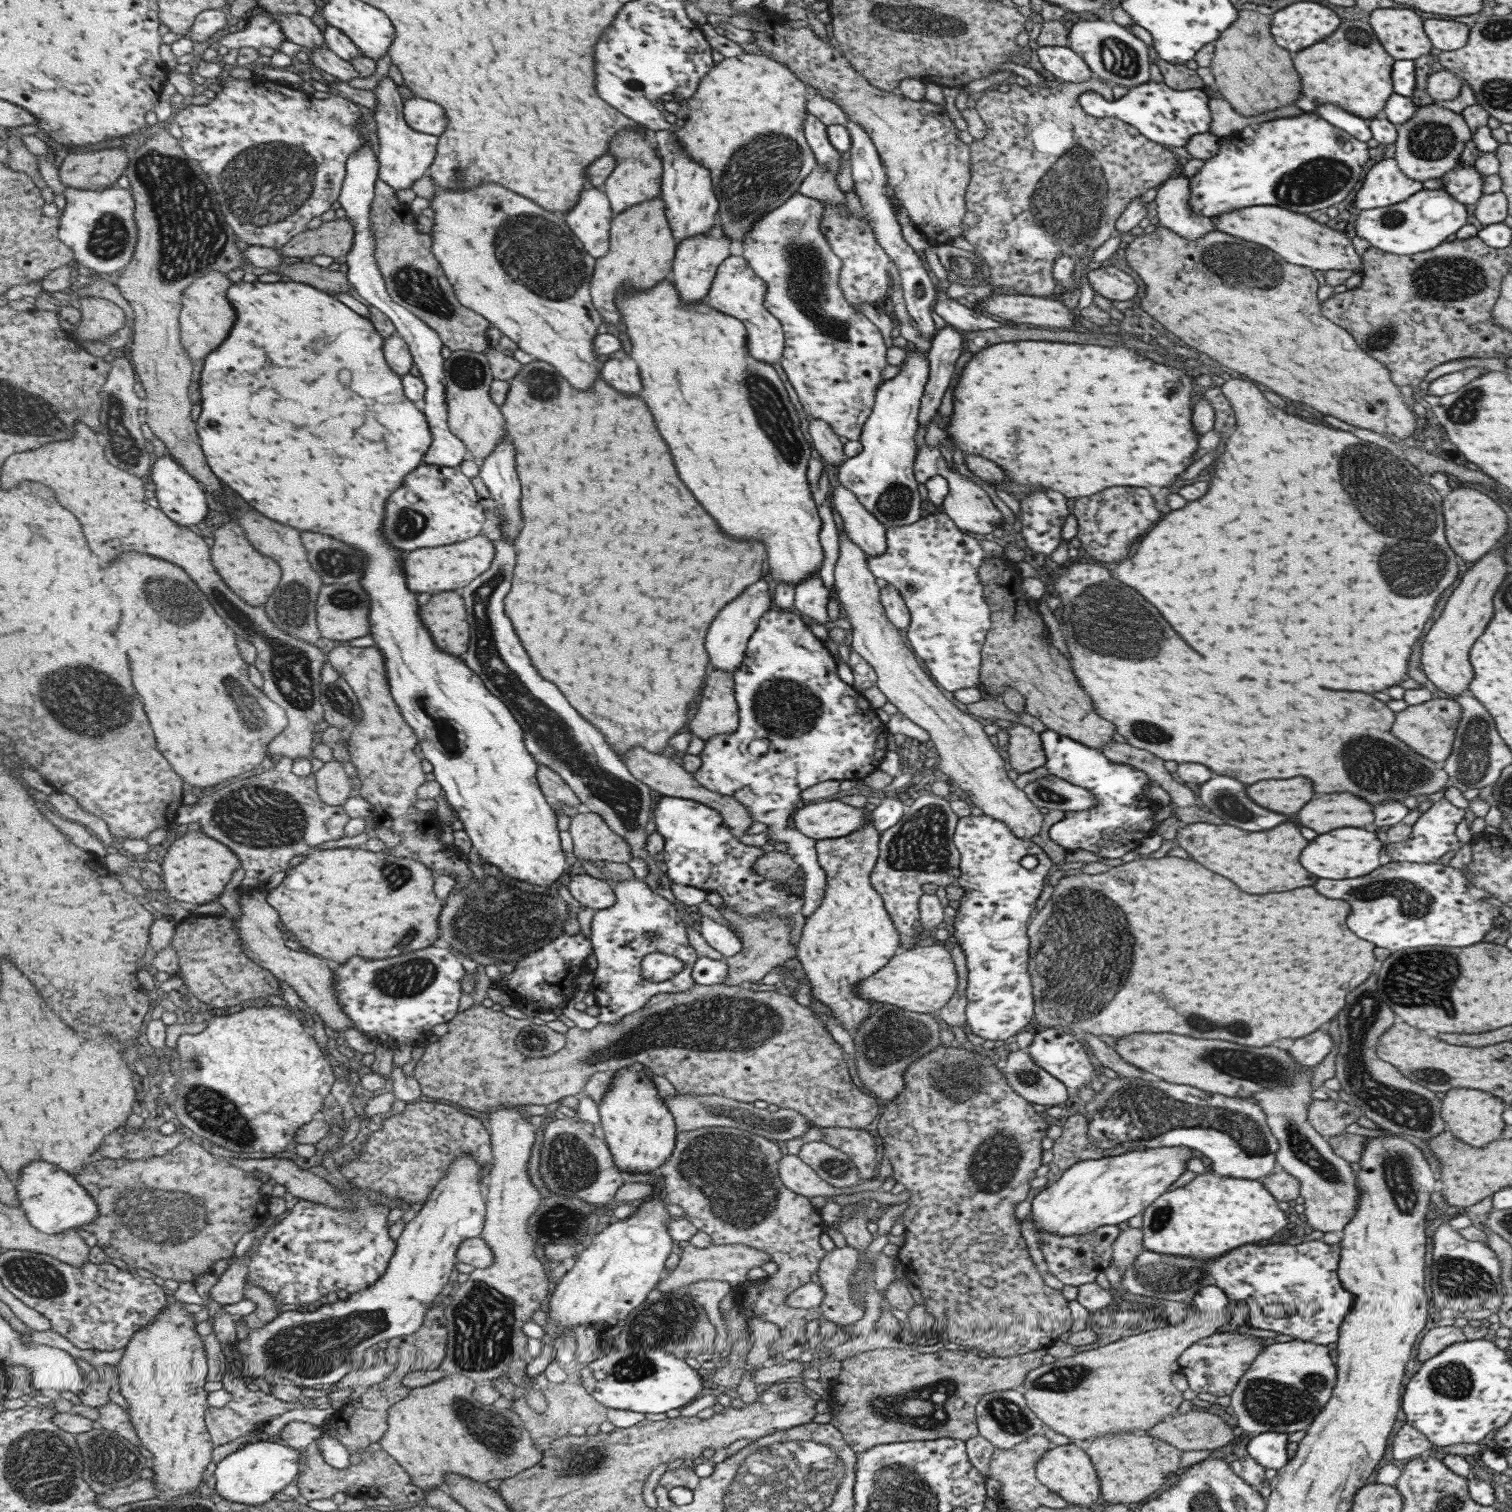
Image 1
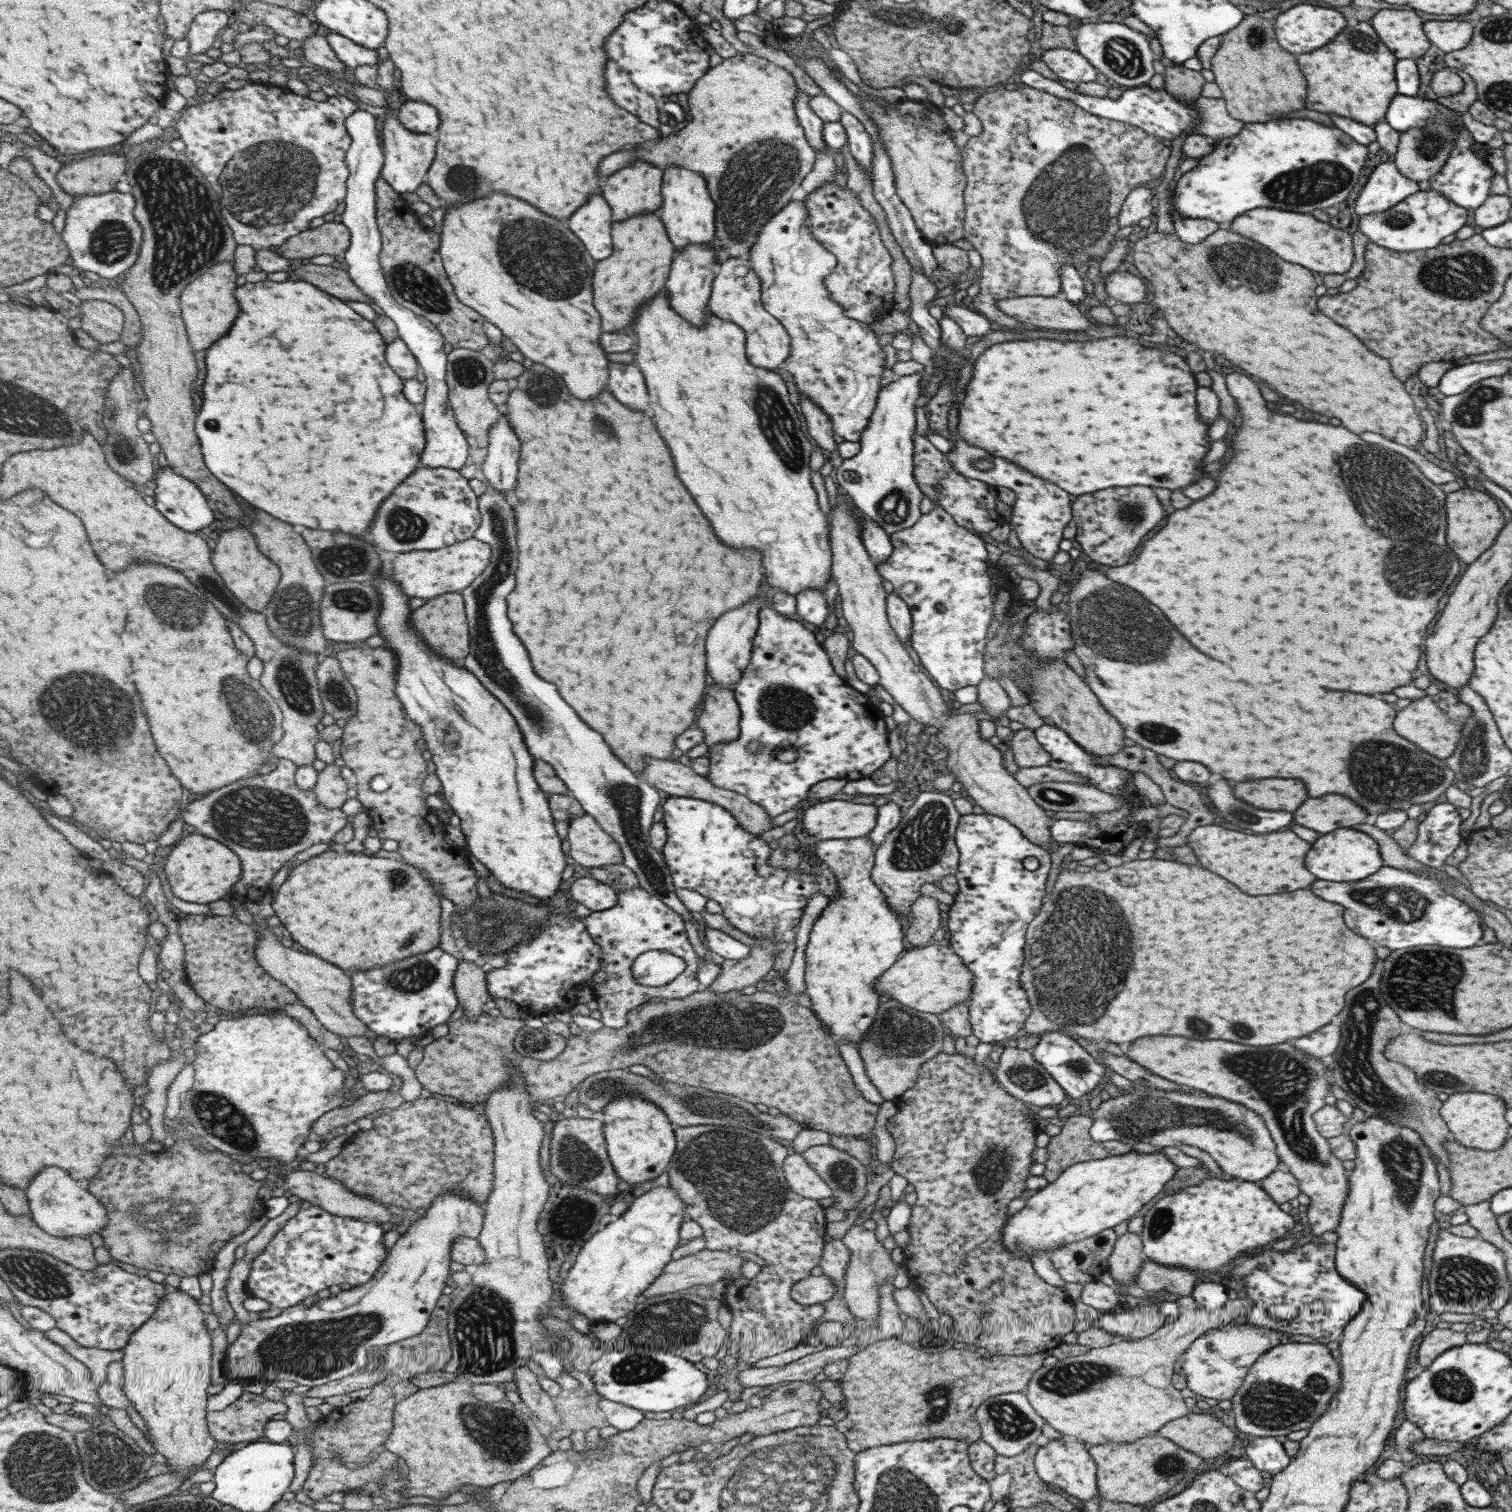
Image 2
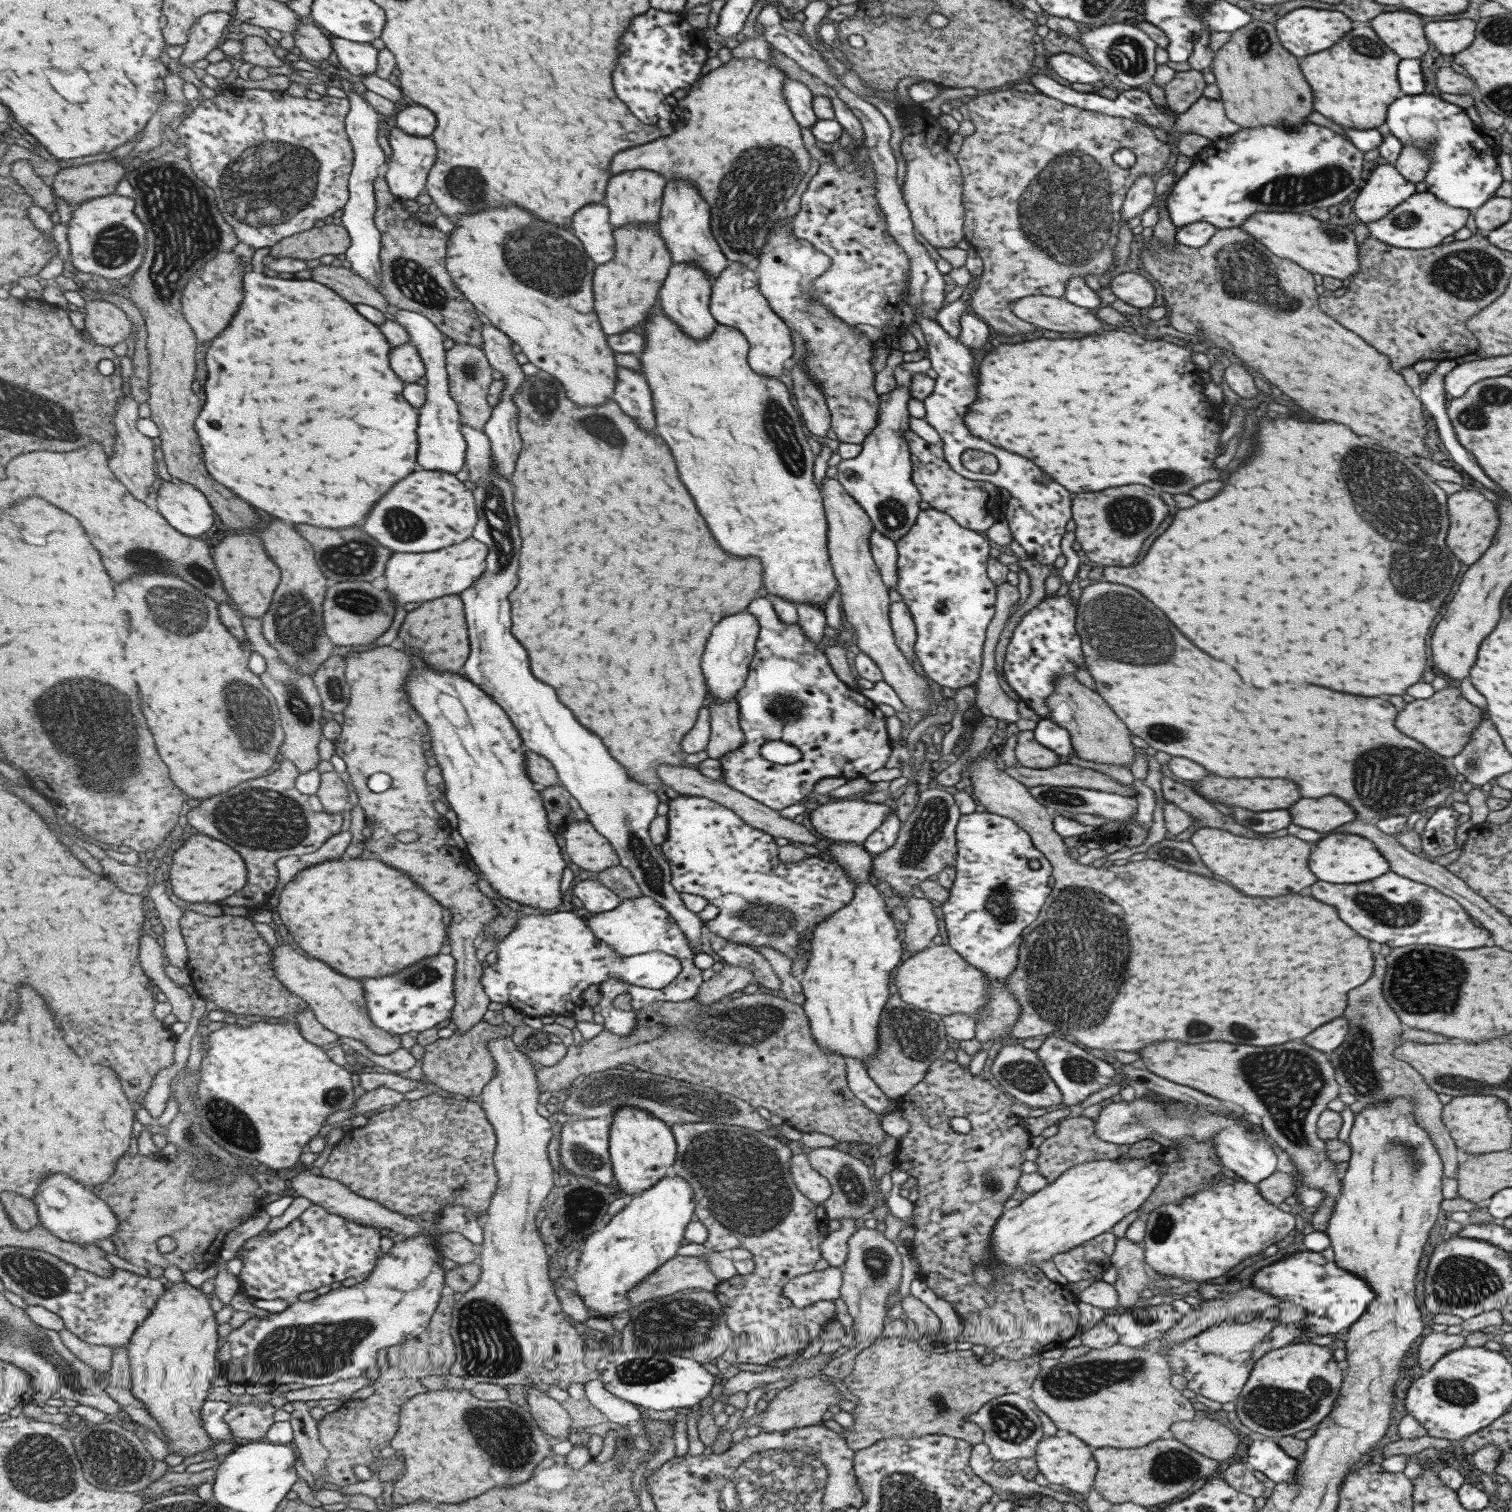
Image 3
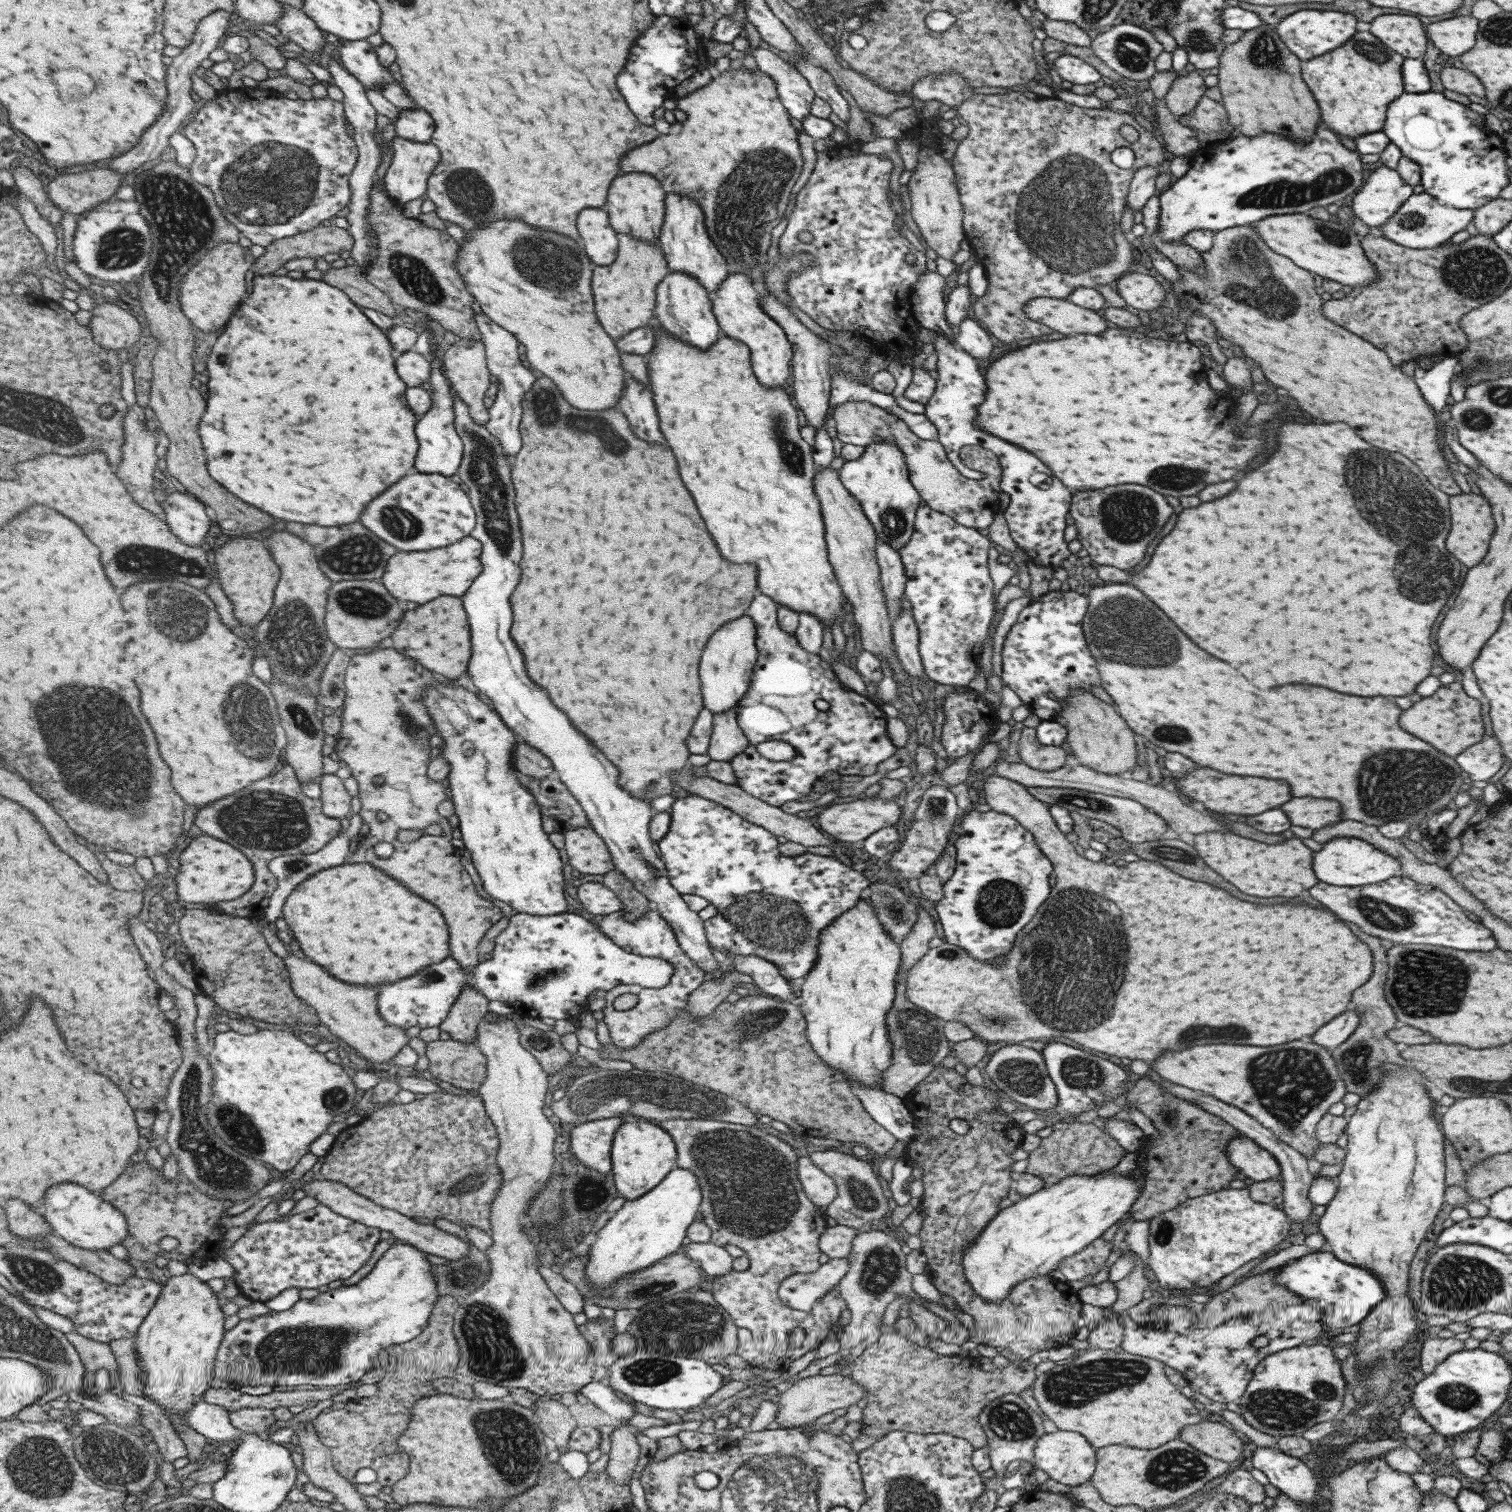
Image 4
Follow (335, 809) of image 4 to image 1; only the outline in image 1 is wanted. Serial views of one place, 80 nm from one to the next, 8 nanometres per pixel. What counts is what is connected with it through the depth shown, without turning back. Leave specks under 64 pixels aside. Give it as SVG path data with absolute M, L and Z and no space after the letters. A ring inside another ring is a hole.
M338 761L326 762L316 773L320 796L331 806L341 806L347 798L358 791L351 784L351 777L343 763Z

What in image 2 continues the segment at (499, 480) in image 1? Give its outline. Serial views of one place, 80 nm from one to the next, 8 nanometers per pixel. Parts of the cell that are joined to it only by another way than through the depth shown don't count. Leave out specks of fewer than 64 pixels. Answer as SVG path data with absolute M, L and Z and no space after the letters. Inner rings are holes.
M504 416L490 432L490 446L484 463L479 468L479 476L501 492L511 492L517 486L521 440L513 432L510 421Z

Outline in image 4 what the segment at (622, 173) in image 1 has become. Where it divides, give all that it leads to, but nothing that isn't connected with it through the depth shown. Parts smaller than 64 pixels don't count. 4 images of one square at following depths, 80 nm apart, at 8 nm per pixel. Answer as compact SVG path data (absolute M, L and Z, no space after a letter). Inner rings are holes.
M647 173L623 174L617 176L615 180L611 180L611 196L607 196L607 204L603 204L603 208L607 208L607 216L609 224L613 226L616 234L629 234L635 240L647 241L648 243L659 243L658 235L665 218L665 192L656 177L651 178Z

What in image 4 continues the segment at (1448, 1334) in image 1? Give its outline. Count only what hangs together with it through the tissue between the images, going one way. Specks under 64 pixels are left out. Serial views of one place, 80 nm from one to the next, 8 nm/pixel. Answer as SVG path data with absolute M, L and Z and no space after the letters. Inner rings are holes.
M1429 1336L1422 1343L1420 1350L1420 1369L1425 1375L1431 1374L1436 1364L1439 1364L1452 1352L1463 1349L1463 1341L1451 1338Z

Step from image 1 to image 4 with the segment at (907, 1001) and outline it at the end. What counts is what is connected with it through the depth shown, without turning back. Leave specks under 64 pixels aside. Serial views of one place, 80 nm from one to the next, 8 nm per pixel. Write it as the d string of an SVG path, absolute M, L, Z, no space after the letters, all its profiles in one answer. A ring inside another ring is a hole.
M991 772L985 776L985 780L981 784L981 794L991 810L1011 816L1011 819L1014 819L1034 836L1037 848L1051 863L1052 872L1056 876L1055 884L1050 888L1047 898L1031 917L1031 920L1022 926L1016 934L1014 943L1005 957L1001 957L993 963L983 963L971 959L962 948L944 942L935 948L928 948L927 952L905 971L904 983L905 998L909 1002L916 1004L941 1021L961 1021L974 1032L975 1038L979 1038L983 1042L991 1040L1026 1044L1034 1040L1059 1041L1063 1044L1071 1044L1075 1048L1079 1046L1085 1050L1103 1052L1103 1054L1117 1058L1143 1060L1147 1064L1151 1060L1155 1060L1155 1056L1159 1056L1159 1052L1163 1052L1165 1048L1183 1050L1183 1048L1199 1046L1199 1044L1221 1044L1221 1042L1227 1042L1227 1038L1235 1038L1235 1044L1275 1046L1275 1044L1299 1040L1301 1036L1311 1036L1319 1026L1323 1026L1331 1018L1339 1016L1341 1012L1345 1012L1347 1004L1351 1000L1351 992L1355 988L1359 988L1372 973L1370 948L1366 944L1361 944L1341 920L1337 920L1337 918L1333 920L1333 914L1329 910L1317 910L1317 908L1293 906L1293 904L1265 906L1265 904L1243 902L1243 900L1233 898L1231 894L1227 894L1225 890L1221 890L1217 886L1181 878L1158 862L1138 859L1123 864L1123 866L1107 865L1101 861L1092 862L1075 852L1073 844L1065 839L1064 833L1055 825L1047 806L1027 793L1022 784Z

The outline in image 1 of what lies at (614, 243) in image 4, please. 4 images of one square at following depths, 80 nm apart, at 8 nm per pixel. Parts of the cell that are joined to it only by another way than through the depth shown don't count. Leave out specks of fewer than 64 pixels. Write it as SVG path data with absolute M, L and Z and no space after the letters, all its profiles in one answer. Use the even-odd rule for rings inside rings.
M587 188L579 202L566 214L571 233L582 241L583 248L596 259L601 259L609 250L610 224L613 210L606 193L597 188Z

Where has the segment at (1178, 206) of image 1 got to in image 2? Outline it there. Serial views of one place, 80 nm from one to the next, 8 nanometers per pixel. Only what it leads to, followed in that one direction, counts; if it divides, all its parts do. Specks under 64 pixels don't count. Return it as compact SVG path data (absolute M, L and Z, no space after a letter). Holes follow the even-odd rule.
M1172 185L1164 192L1166 192L1167 202L1169 202L1169 217L1173 224L1174 234L1179 240L1187 244L1197 244L1204 241L1213 232L1216 232L1220 226L1211 220L1195 219L1195 218L1181 218L1171 205L1171 199L1174 198L1175 186Z

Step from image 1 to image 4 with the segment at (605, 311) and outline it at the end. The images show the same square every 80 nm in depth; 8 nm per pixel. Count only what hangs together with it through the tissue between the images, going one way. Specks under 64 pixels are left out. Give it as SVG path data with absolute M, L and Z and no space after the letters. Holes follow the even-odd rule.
M617 234L617 236L618 250L614 263L597 267L591 276L597 320L613 341L619 340L634 328L643 327L650 322L655 306L656 286L669 273L660 243L635 240L629 234Z

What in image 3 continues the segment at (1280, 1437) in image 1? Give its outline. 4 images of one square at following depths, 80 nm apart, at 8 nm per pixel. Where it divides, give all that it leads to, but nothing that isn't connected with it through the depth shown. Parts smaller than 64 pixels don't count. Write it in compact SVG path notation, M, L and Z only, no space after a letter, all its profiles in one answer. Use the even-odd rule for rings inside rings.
M1253 1437L1253 1442L1247 1448L1246 1460L1252 1470L1262 1472L1274 1483L1294 1485L1298 1461L1281 1451L1276 1439Z

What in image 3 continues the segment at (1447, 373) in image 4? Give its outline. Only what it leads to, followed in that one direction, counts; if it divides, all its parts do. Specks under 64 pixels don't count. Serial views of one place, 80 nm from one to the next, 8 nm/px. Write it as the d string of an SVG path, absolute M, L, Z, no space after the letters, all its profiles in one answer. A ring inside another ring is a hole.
M1451 358L1449 360L1438 361L1431 373L1421 376L1417 398L1435 424L1437 434L1440 436L1440 442L1443 443L1442 446L1447 450L1451 460L1461 466L1471 478L1475 478L1477 482L1481 482L1487 490L1491 490L1495 494L1503 494L1493 484L1493 480L1489 480L1481 472L1481 468L1473 460L1467 458L1467 452L1461 448L1460 444L1457 444L1455 433L1446 415L1443 377L1456 365L1455 360Z

